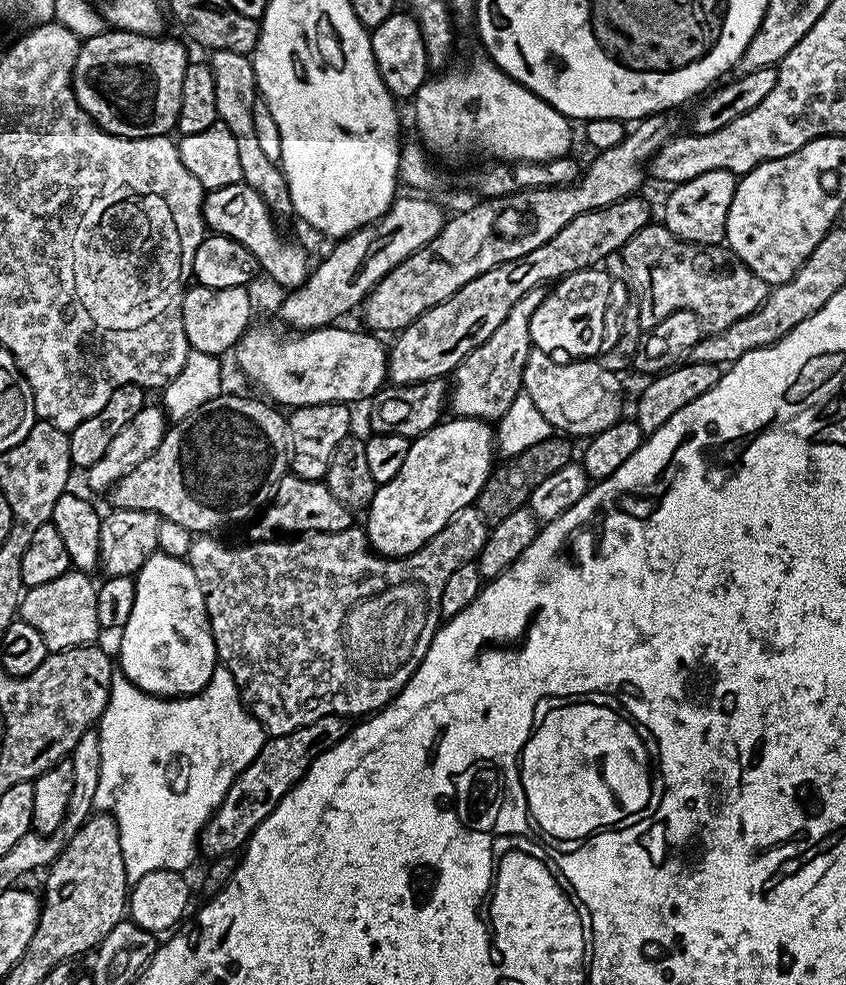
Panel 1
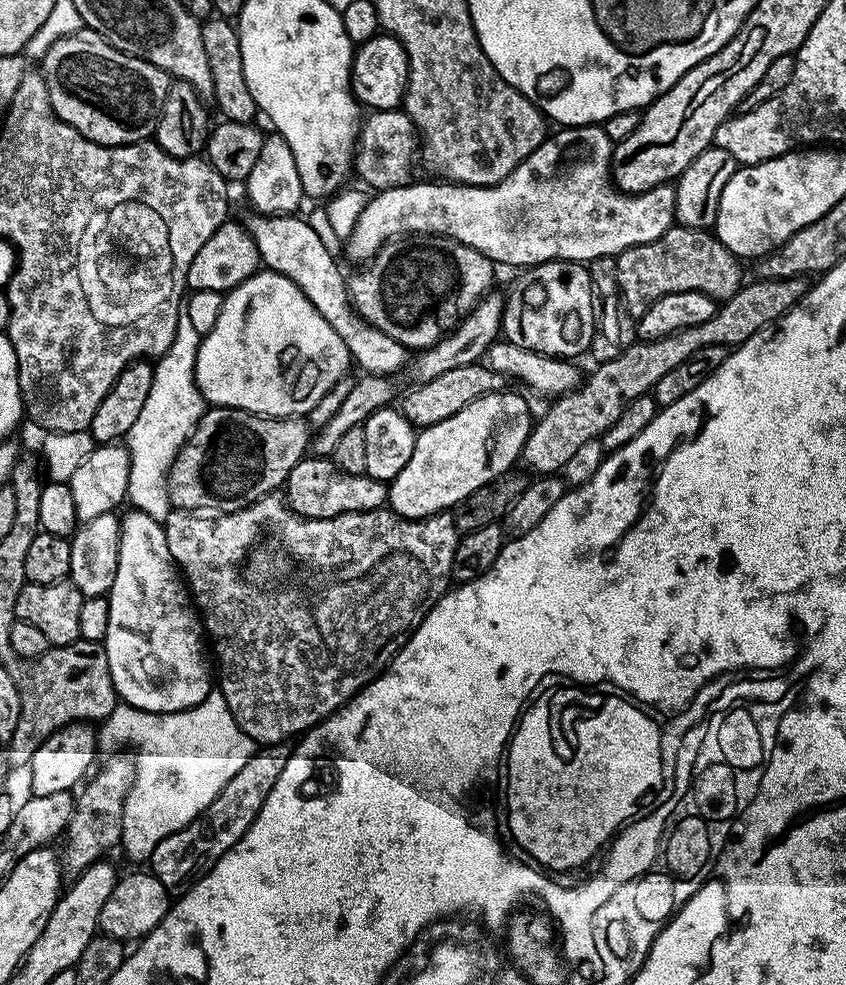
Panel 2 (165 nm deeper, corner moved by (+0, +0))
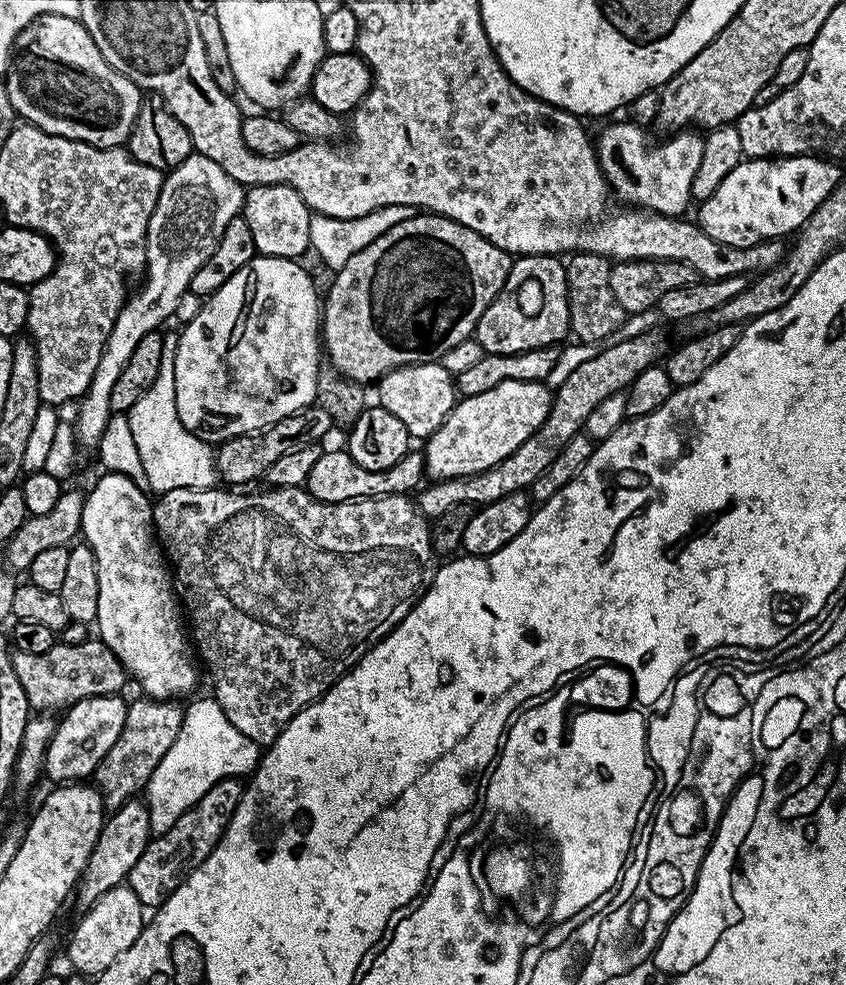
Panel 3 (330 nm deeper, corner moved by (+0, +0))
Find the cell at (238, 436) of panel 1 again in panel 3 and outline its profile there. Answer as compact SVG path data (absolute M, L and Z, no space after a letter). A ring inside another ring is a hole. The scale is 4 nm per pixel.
M309 406L301 412L294 413L293 416L282 418L276 424L255 434L230 438L219 445L218 451L215 453L216 471L219 479L228 486L248 484L251 480L259 481L267 468L274 466L274 462L278 462L278 458L282 458L282 454L297 447L305 437L309 441L320 442L323 441L322 438L328 431L333 431L333 428L332 419L330 414L326 414L326 410L322 410L318 406Z

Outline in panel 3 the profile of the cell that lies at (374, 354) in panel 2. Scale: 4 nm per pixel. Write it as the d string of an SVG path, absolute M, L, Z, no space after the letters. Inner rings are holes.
M440 362L408 364L404 368L397 368L395 372L387 372L378 382L378 388L379 407L390 410L394 418L401 420L412 438L432 436L434 430L438 430L438 426L442 426L442 422L452 413L452 407L458 399L453 373L445 370Z

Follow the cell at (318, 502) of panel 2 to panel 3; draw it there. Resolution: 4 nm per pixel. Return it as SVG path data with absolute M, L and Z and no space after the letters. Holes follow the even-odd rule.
M346 450L340 452L321 451L318 462L314 462L314 470L310 470L306 490L316 500L327 504L341 504L347 500L363 500L365 496L403 496L412 494L421 487L425 479L424 453L420 450L409 450L394 466L386 470L366 470L366 466L358 466L354 458Z

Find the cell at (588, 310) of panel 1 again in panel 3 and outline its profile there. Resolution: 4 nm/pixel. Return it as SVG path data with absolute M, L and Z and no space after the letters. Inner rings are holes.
M522 256L512 261L512 269L502 290L486 306L482 318L478 318L474 338L484 347L485 353L518 354L547 344L559 345L560 339L569 335L568 326L568 282L564 273L565 265L554 256Z

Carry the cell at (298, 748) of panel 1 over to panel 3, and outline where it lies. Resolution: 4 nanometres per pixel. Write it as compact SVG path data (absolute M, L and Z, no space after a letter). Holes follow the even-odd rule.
M239 779L219 780L217 784L210 786L210 790L206 790L206 794L202 794L202 798L198 798L193 808L185 810L182 818L178 818L178 822L174 822L170 830L153 835L148 841L138 862L130 866L126 881L127 888L138 894L138 902L142 902L145 909L161 908L166 898L170 898L170 894L174 894L174 890L182 886L185 878L198 866L202 866L206 858L210 858L226 830L228 819L238 806L241 791L242 784Z

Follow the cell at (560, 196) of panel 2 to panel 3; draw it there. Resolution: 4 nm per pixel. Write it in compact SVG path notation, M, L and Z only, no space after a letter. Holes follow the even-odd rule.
M625 122L612 124L601 134L594 147L604 177L625 205L656 212L659 216L683 217L688 204L693 203L694 174L698 174L698 165L702 163L704 136L696 130L680 130L661 144L651 144L644 132L641 125Z

